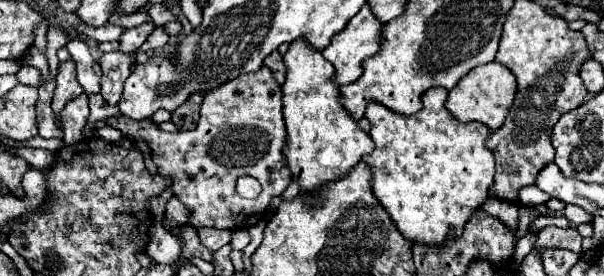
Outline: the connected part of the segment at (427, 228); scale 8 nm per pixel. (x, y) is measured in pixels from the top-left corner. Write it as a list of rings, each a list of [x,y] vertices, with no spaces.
[[[433,87],[423,93],[423,107],[415,115],[399,115],[377,101],[369,101],[365,111],[365,117],[371,121],[369,135],[375,143],[375,151],[363,157],[365,163],[373,167],[373,193],[383,201],[403,237],[429,245],[441,245],[447,239],[449,227],[455,227],[455,233],[463,231],[471,211],[489,199],[489,187],[495,173],[495,159],[485,145],[491,129],[485,123],[463,123],[455,119],[445,107],[447,93],[449,91],[443,87]]]

